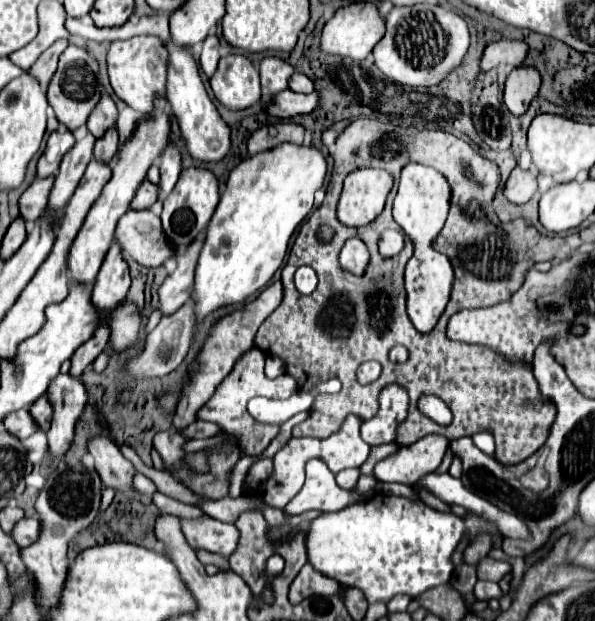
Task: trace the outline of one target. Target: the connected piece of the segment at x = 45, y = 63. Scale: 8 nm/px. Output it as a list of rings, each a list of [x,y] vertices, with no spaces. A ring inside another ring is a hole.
[[[58,39],[56,43],[52,43],[52,47],[48,47],[48,51],[44,51],[44,55],[40,55],[40,59],[32,65],[30,73],[40,81],[42,87],[46,87],[56,71],[58,65],[58,55],[68,47],[68,43],[64,43],[64,39]]]

